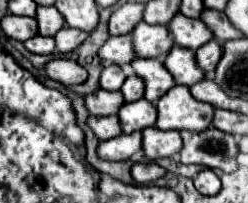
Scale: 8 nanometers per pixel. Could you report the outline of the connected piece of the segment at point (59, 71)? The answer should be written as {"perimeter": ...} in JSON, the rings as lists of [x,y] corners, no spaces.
{"perimeter":[[[55,58],[45,66],[45,74],[51,80],[57,80],[65,86],[73,84],[83,84],[87,80],[87,70],[77,64],[75,60],[65,60],[65,58]]]}

